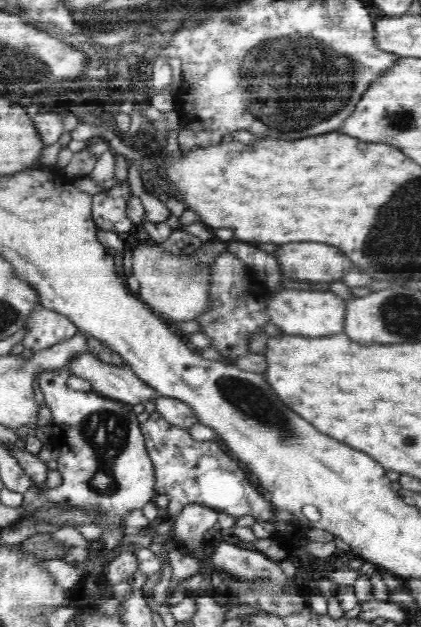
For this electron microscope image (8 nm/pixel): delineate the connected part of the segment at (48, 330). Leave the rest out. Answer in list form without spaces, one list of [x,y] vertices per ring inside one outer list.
[[[38,302],[29,309],[29,315],[25,315],[20,332],[23,332],[21,343],[25,348],[39,351],[71,339],[80,329],[66,315]]]

